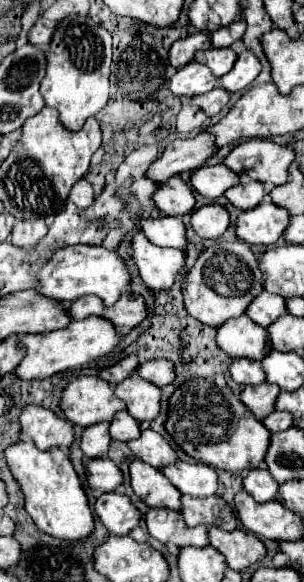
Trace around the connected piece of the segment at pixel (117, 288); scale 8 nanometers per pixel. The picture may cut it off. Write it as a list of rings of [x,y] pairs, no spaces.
[[[69,245],[57,249],[51,259],[37,271],[37,293],[55,301],[73,303],[85,295],[97,295],[107,307],[111,307],[119,295],[129,287],[129,273],[125,263],[115,251],[91,245]]]

